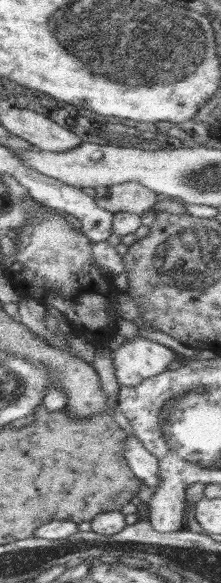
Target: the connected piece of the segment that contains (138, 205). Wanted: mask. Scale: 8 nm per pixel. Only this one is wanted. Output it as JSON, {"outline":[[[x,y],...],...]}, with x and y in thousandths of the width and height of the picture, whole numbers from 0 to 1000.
{"outline":[[[557,314],[489,324],[498,333],[471,340],[430,336],[430,346],[452,357],[511,365],[588,364],[638,369],[670,364],[710,345],[710,333],[629,314]]]}

